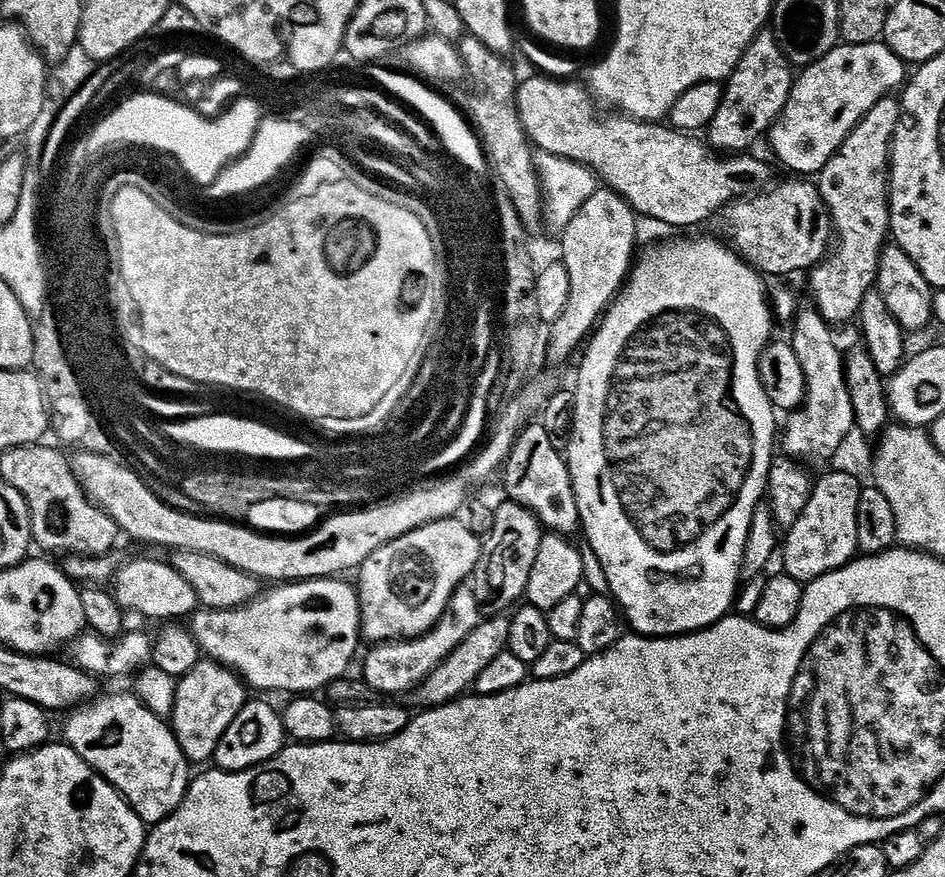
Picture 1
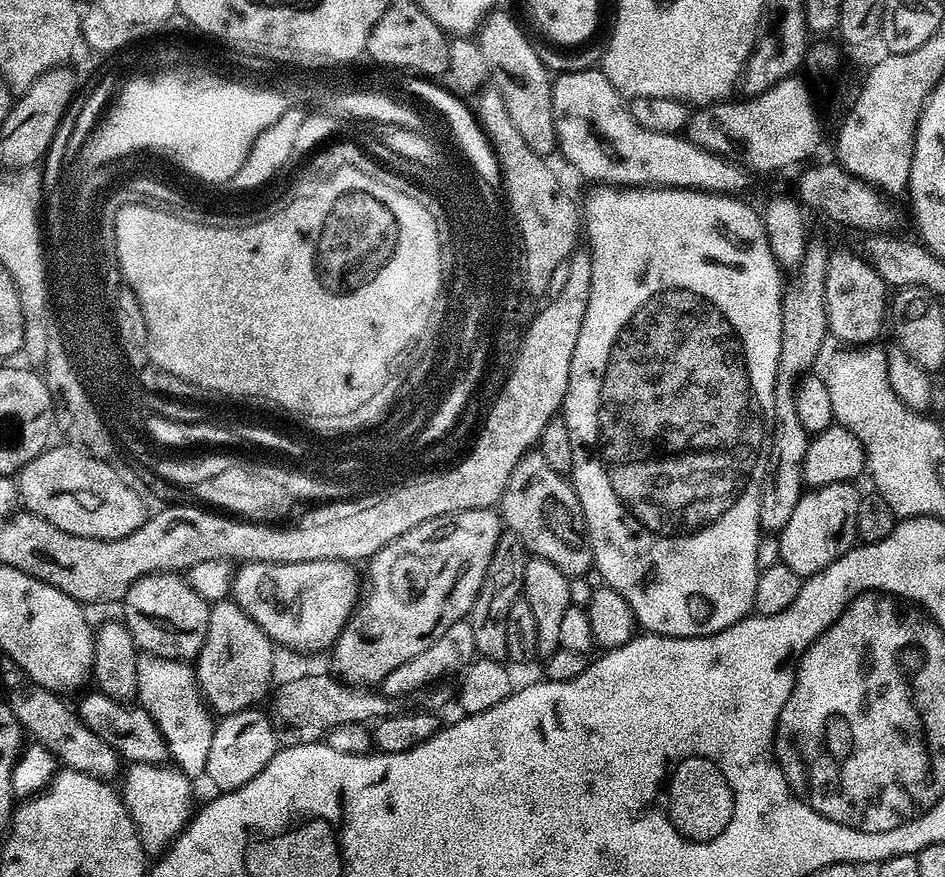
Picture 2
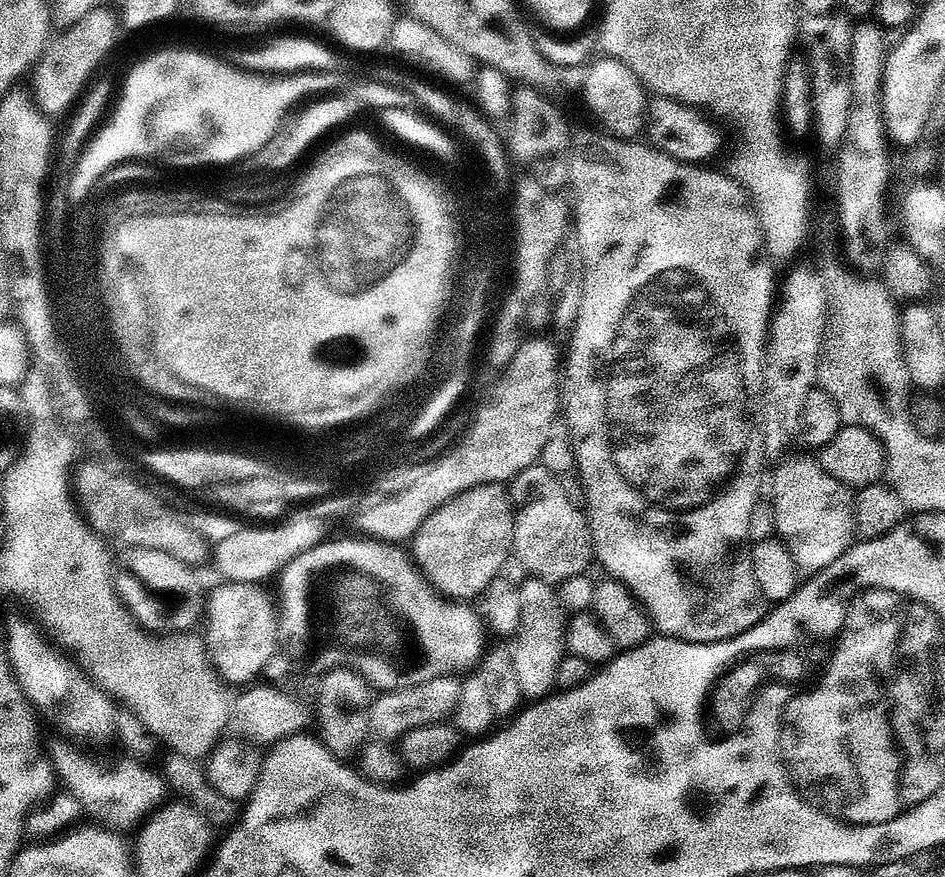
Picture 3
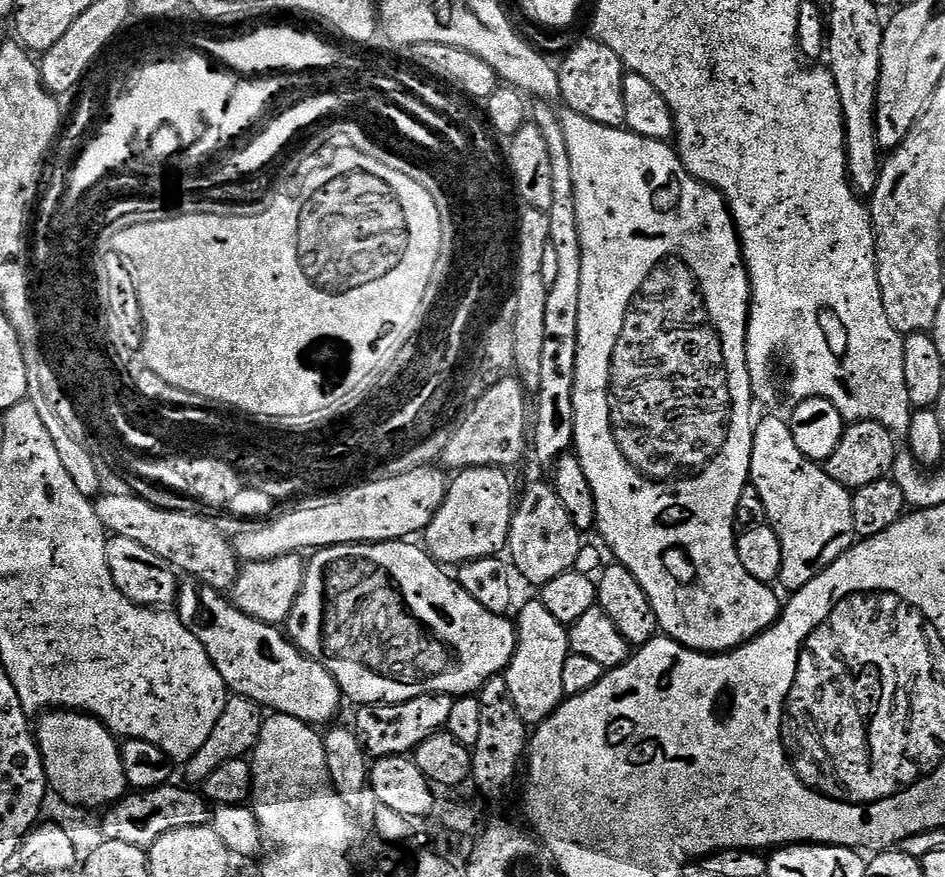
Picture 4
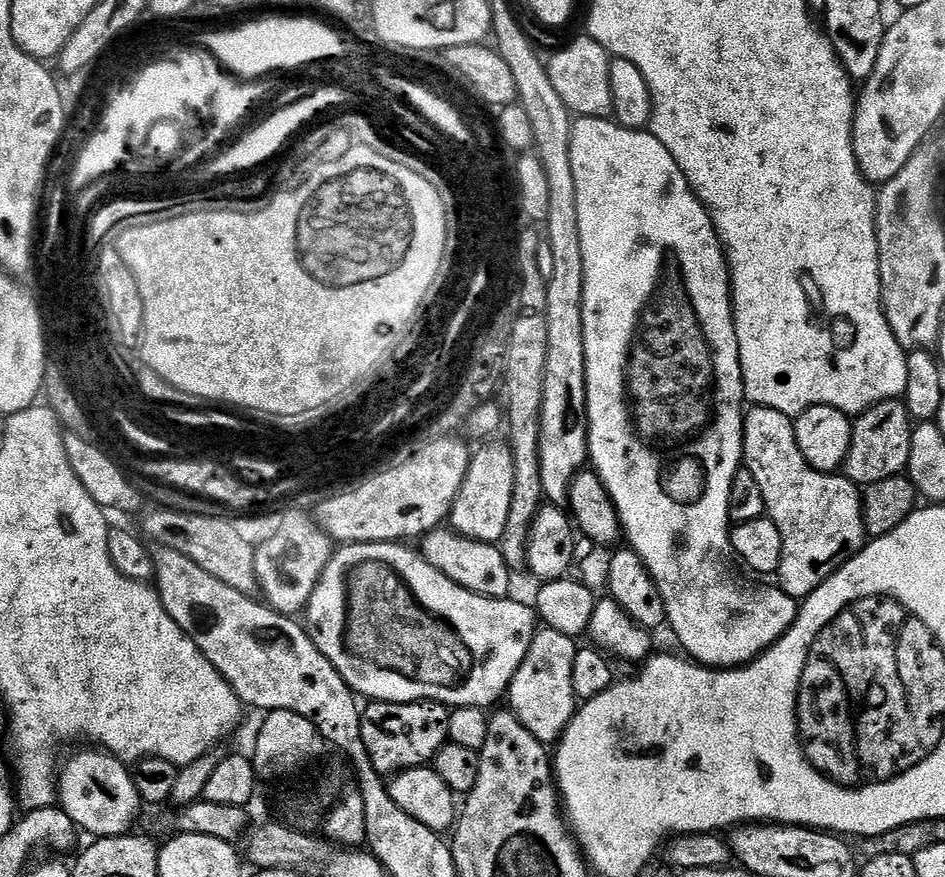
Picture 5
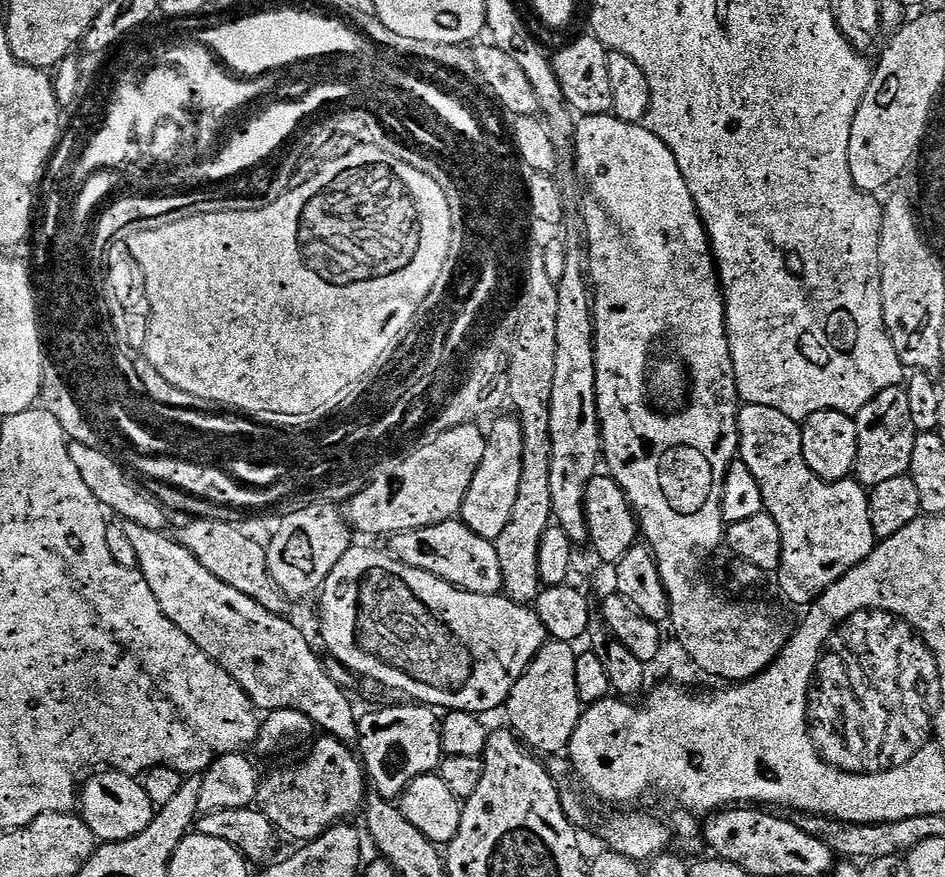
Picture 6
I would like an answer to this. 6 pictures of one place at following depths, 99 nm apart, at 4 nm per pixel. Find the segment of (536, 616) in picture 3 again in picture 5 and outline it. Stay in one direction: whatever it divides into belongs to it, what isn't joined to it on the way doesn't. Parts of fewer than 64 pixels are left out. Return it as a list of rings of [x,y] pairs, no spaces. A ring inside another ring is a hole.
[[[547,626],[541,627],[506,693],[506,700],[512,703],[509,704],[511,711],[516,713],[526,730],[530,730],[530,734],[534,734],[534,738],[546,746],[559,741],[564,729],[576,715],[578,701],[572,679],[577,651],[578,644],[573,637]]]

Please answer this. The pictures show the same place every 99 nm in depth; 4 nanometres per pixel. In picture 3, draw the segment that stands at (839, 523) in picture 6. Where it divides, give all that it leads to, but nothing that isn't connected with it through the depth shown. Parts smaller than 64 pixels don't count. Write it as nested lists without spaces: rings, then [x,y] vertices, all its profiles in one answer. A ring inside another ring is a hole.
[[[796,456],[787,460],[777,470],[776,481],[772,484],[772,492],[776,495],[776,531],[801,573],[811,578],[838,562],[838,558],[849,555],[852,536],[854,540],[857,535],[854,492],[830,478],[815,459]]]

